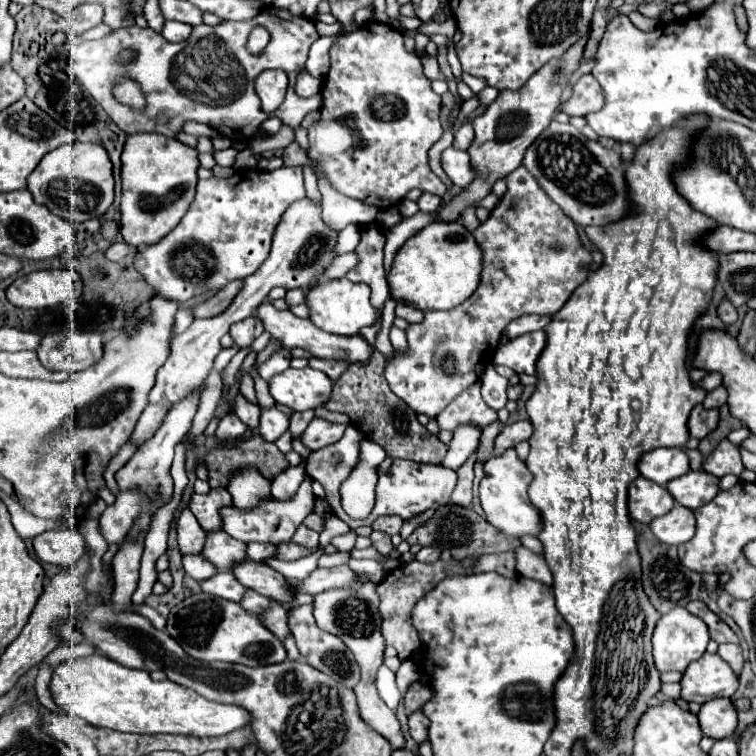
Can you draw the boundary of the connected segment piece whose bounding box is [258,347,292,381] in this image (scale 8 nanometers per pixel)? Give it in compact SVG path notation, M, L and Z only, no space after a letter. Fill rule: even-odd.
M278 349L276 353L272 353L260 367L258 367L258 371L260 371L260 377L262 379L266 379L266 381L270 381L274 375L278 375L278 373L282 373L282 371L286 371L286 367L290 367L290 351L288 349Z

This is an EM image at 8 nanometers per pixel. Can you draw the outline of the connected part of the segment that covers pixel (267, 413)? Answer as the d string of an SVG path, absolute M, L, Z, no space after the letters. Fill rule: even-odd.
M268 407L268 409L260 409L260 435L266 441L276 441L284 431L288 429L288 415L278 411L276 407Z

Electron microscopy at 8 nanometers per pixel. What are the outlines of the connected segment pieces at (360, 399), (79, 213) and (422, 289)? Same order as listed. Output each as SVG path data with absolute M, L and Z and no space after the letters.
M374 349L374 357L370 357L366 365L350 365L346 373L334 383L330 401L324 407L328 411L346 413L352 425L366 439L376 441L386 451L386 455L400 457L406 461L416 461L416 463L438 465L446 455L448 447L438 437L430 435L428 429L418 423L416 413L390 391L388 381L384 377L384 363L386 363L384 355Z
M68 143L54 153L48 153L34 173L28 177L28 189L34 201L46 205L54 215L64 217L72 223L84 223L88 219L104 215L114 201L114 177L112 163L104 147L96 143Z
M430 223L414 237L410 237L392 263L388 275L390 295L396 301L426 309L454 309L466 301L480 285L482 273L482 249L474 241L474 235L460 223Z

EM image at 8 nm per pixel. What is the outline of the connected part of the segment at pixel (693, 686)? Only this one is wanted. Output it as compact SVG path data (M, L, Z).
M704 653L688 665L680 683L682 699L706 703L712 697L732 697L738 689L738 675L716 653Z

